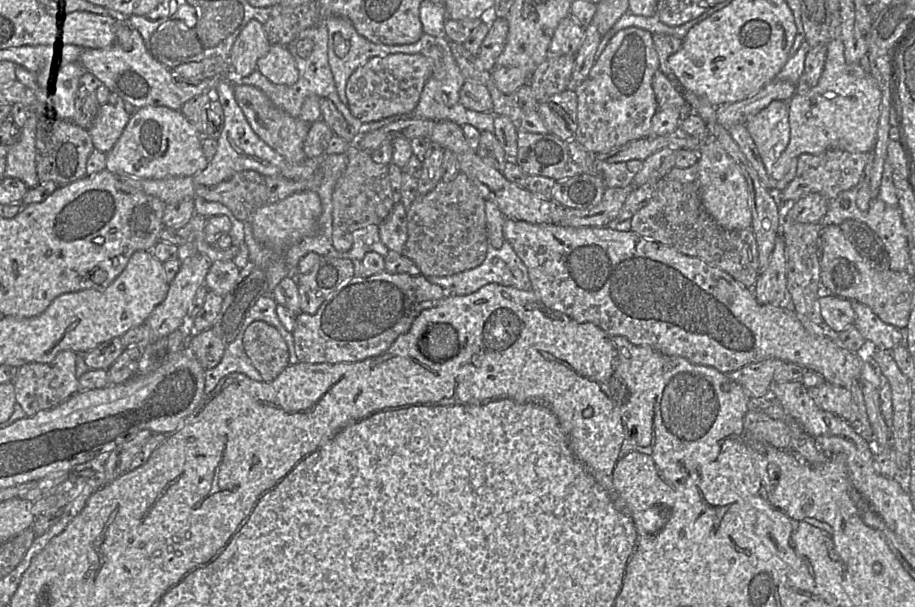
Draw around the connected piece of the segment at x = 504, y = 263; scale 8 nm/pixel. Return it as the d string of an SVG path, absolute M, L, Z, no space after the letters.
M506 240L499 249L496 249L489 244L486 259L476 268L449 276L429 276L426 278L431 283L441 286L448 295L468 295L490 283L512 286L525 291L531 290L531 281L528 269L520 257L516 254L510 242Z

